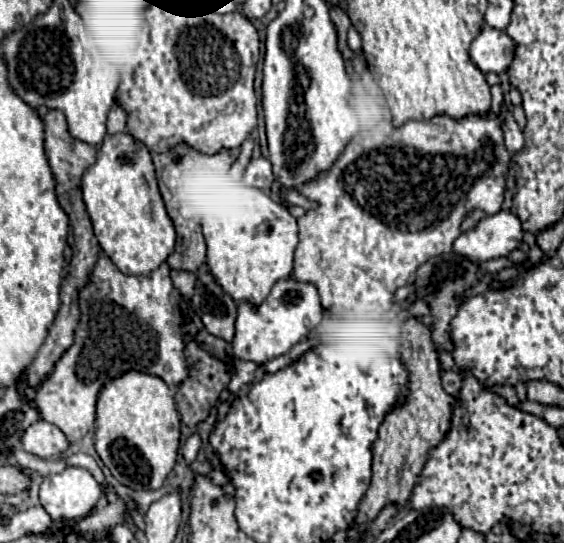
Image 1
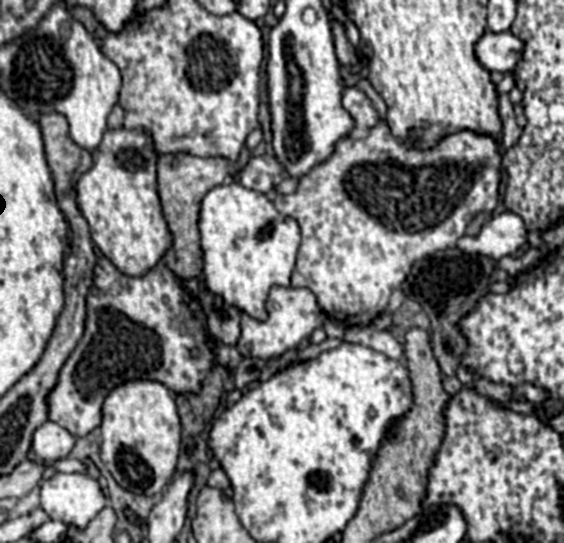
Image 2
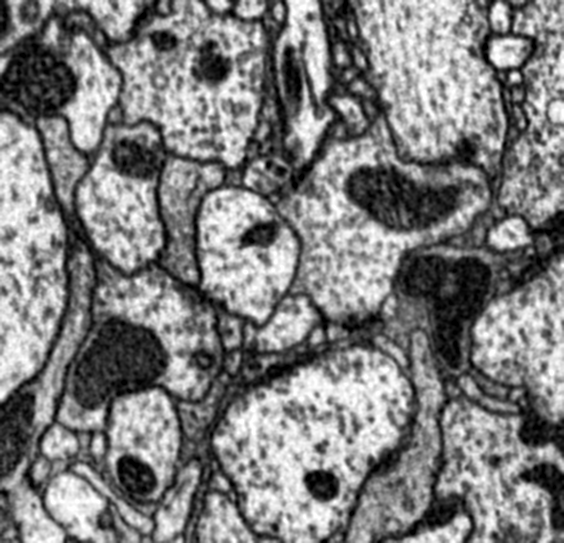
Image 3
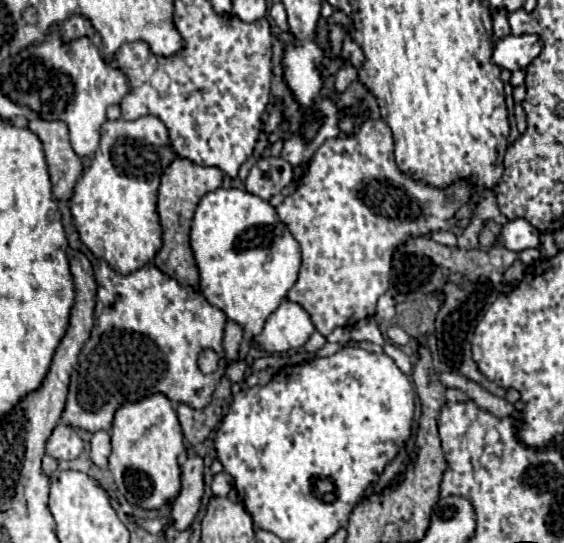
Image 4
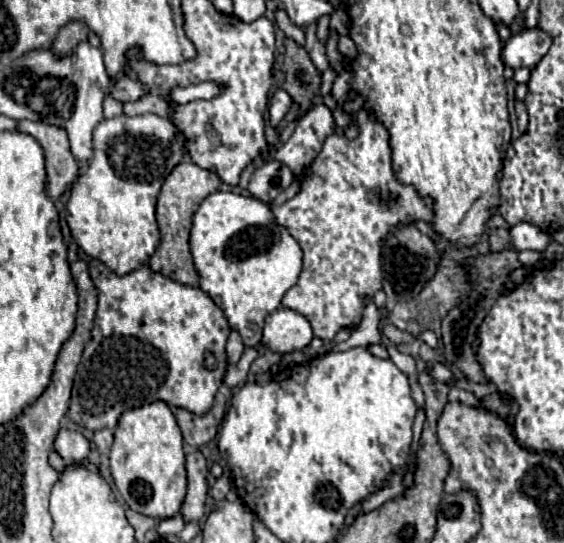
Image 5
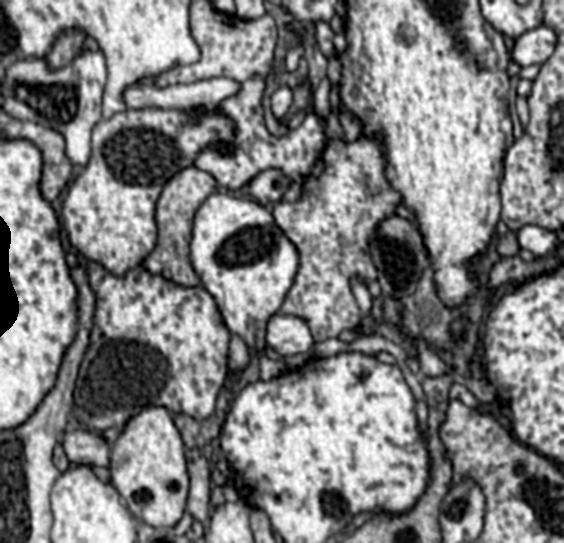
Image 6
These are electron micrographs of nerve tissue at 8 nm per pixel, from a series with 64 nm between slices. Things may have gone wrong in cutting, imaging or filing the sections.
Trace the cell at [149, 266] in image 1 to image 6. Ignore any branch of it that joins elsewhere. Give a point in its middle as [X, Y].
[108, 212]

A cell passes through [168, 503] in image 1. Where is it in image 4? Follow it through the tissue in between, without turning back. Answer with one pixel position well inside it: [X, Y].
[186, 508]

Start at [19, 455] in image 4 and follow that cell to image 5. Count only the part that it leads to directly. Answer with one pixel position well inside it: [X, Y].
[11, 462]

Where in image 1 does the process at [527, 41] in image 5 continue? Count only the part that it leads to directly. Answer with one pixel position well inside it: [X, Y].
[493, 51]

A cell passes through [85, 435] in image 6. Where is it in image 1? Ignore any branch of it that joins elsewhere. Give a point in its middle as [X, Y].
[45, 441]

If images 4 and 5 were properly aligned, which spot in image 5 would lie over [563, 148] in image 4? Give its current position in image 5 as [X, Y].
[563, 148]

